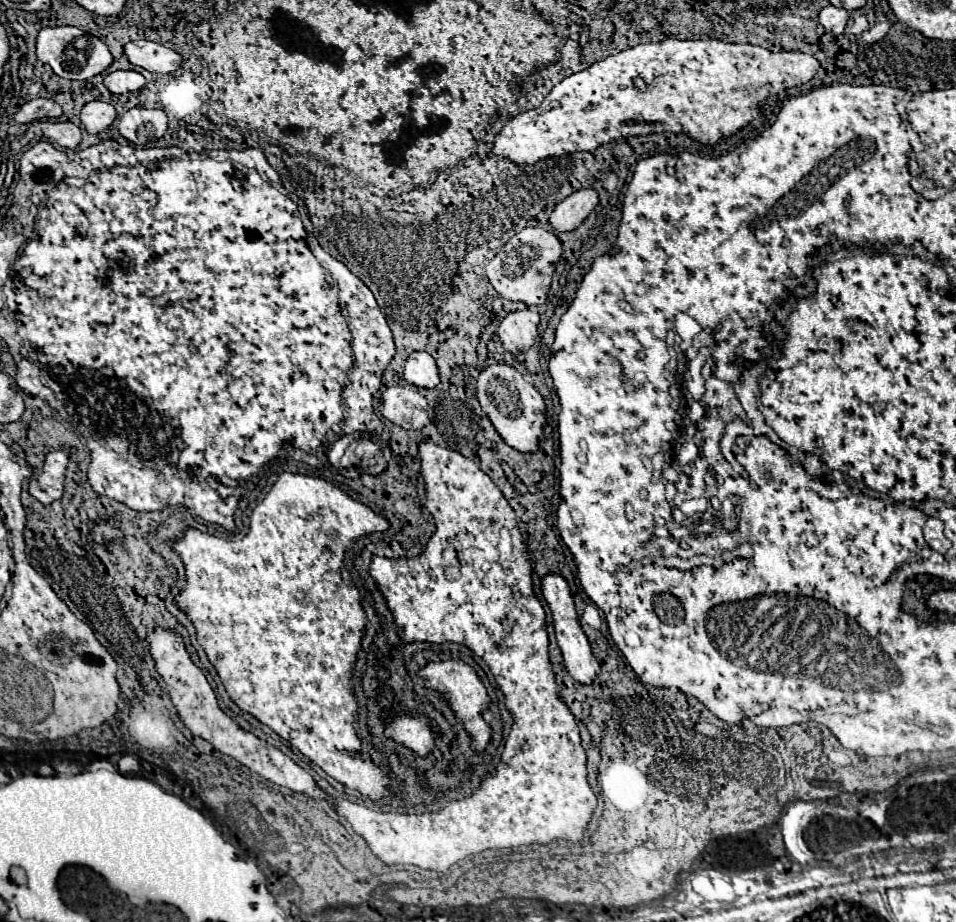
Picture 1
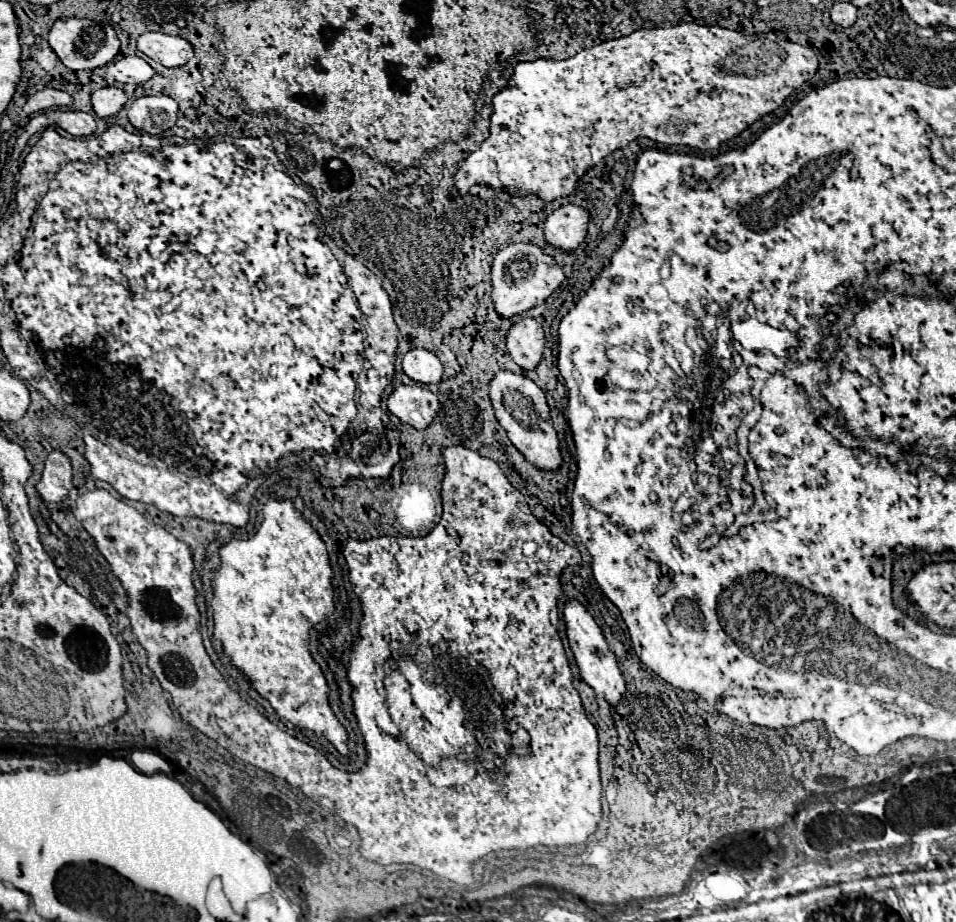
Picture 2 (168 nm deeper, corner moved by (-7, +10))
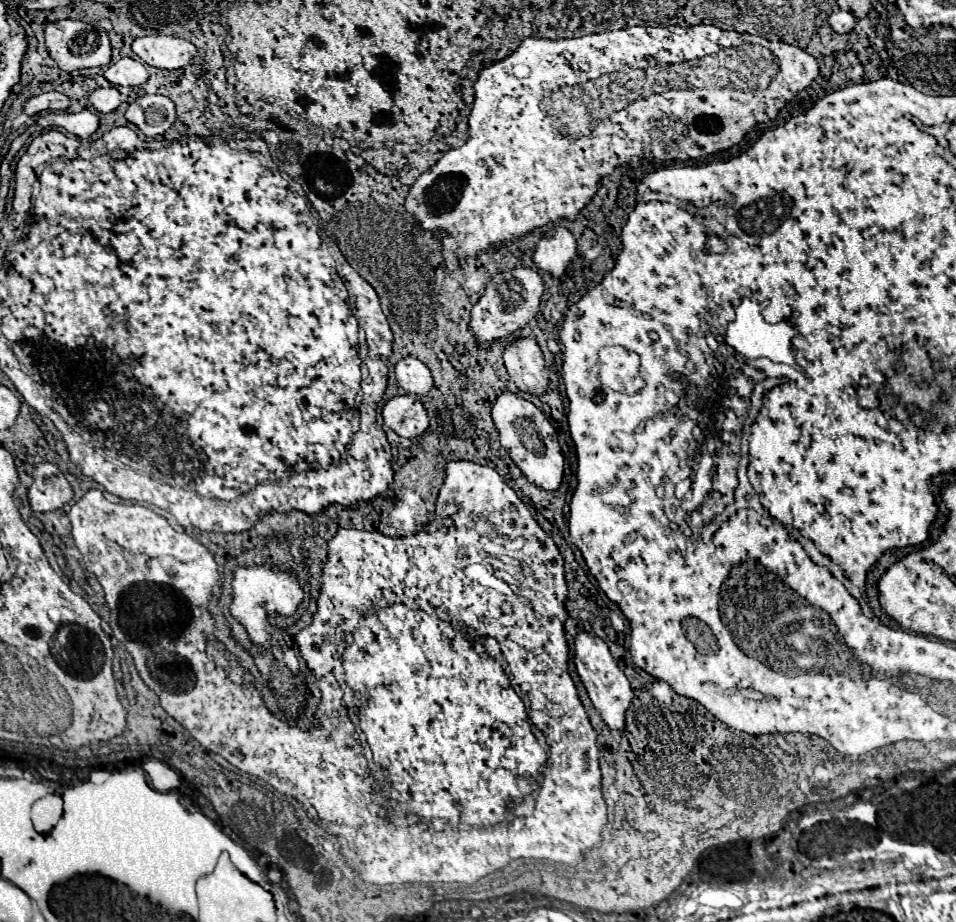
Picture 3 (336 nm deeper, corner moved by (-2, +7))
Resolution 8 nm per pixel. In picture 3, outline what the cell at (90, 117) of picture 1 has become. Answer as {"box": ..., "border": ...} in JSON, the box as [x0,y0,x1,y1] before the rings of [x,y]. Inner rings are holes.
{"box":[90,87,122,113],"border":[[[100,87],[90,93],[90,103],[98,113],[112,113],[116,107],[120,107],[122,99],[116,87]]]}

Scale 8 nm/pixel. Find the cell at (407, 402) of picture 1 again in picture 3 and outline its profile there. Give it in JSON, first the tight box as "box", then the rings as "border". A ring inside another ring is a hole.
{"box":[382,395,428,437],"border":[[[396,395],[382,409],[384,423],[400,437],[418,437],[428,429],[428,413],[416,395]]]}

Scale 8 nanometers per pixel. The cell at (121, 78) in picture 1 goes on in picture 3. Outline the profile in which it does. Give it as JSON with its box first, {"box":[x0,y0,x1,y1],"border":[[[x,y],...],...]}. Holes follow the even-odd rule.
{"box":[104,57,146,87],"border":[[[122,57],[118,63],[110,65],[104,71],[104,77],[112,85],[122,85],[122,87],[136,87],[146,83],[146,67],[140,61],[134,61],[130,57]]]}

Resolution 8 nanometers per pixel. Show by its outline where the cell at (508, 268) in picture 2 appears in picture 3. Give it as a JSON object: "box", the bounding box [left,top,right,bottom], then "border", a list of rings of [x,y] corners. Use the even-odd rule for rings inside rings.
{"box":[472,267,544,347],"border":[[[514,267],[508,271],[498,271],[486,285],[486,293],[472,309],[472,331],[482,347],[488,347],[494,339],[502,339],[516,329],[522,329],[540,307],[540,297],[544,293],[544,279],[532,267]]]}

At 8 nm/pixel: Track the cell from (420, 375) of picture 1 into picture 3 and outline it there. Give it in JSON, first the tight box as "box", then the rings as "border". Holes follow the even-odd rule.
{"box":[396,357,434,395],"border":[[[404,357],[396,363],[396,379],[398,385],[412,395],[426,395],[434,385],[430,369],[416,357]]]}

